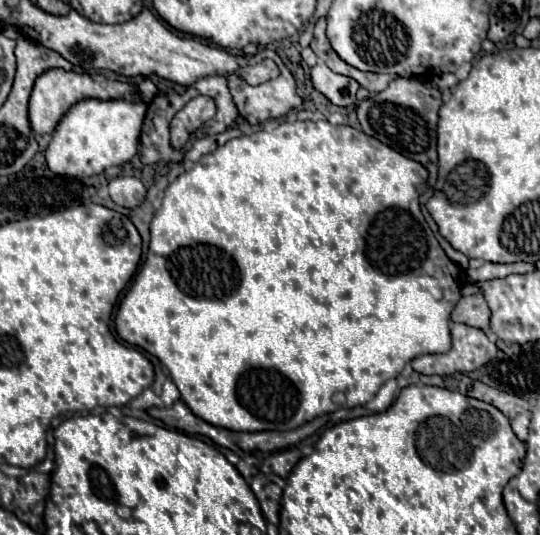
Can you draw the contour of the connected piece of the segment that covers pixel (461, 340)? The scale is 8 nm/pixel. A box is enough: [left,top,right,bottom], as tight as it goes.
[412,323,496,375]

